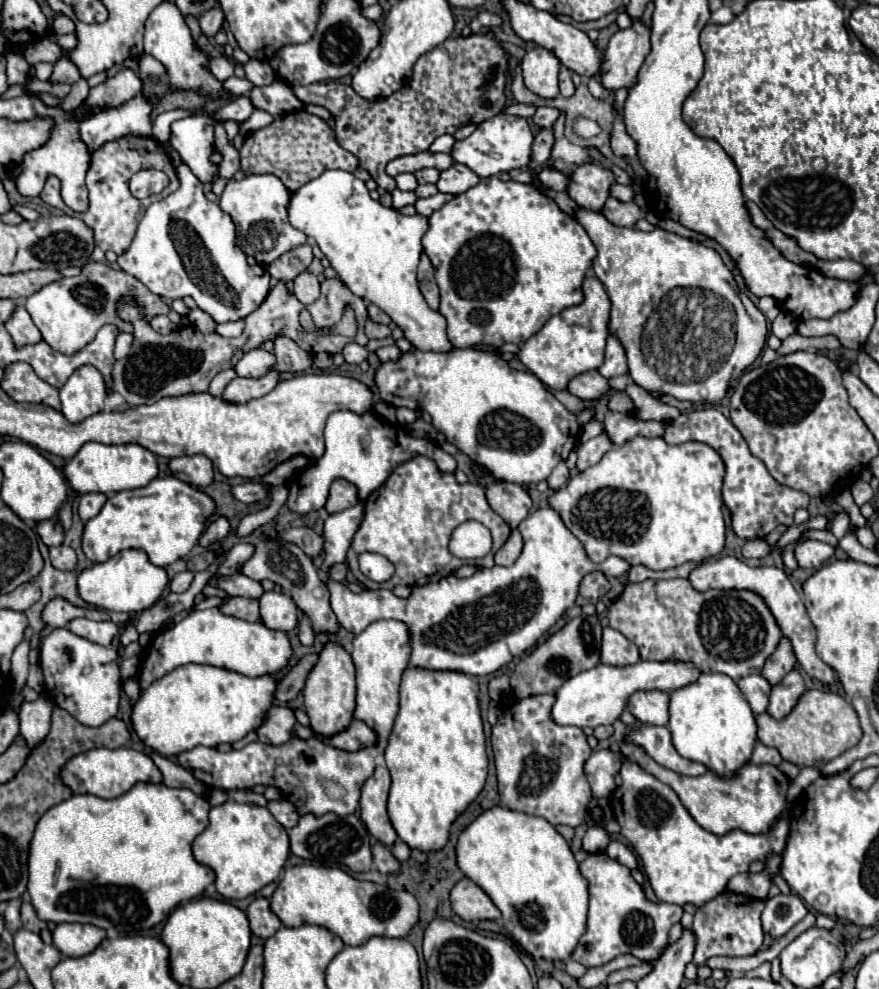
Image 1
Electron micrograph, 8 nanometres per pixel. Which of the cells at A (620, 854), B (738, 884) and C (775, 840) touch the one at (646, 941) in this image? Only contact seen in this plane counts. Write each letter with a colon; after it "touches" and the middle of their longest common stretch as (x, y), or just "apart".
A: touches (617, 860)
B: apart
C: touches (671, 903)

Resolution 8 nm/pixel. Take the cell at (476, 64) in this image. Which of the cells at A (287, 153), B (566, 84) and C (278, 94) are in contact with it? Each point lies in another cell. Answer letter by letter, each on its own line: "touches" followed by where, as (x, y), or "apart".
A: touches (345, 148)
B: apart
C: touches (296, 96)

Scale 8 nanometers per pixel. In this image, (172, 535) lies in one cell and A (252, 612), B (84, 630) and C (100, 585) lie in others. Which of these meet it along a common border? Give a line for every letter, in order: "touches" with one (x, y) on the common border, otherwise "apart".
A: apart
B: apart
C: touches (133, 548)

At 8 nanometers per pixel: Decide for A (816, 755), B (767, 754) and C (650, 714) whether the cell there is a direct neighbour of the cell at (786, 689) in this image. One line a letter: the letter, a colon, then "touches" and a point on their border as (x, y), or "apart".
A: touches (796, 702)
B: apart
C: apart

